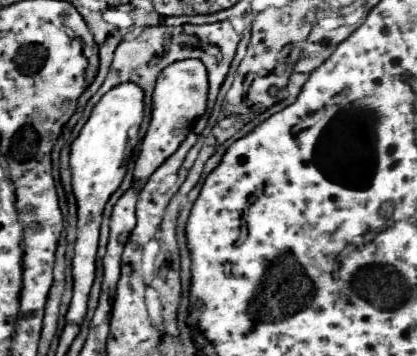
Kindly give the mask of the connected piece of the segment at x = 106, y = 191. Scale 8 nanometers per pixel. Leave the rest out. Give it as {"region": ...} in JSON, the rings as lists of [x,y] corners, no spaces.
{"region":[[[124,82],[110,88],[94,106],[88,122],[80,130],[78,138],[70,146],[70,170],[72,188],[77,203],[77,238],[71,262],[73,296],[68,312],[74,316],[86,316],[88,294],[94,282],[94,260],[98,248],[98,230],[102,210],[108,198],[118,190],[128,158],[138,144],[138,130],[144,120],[144,90],[134,82]]]}

